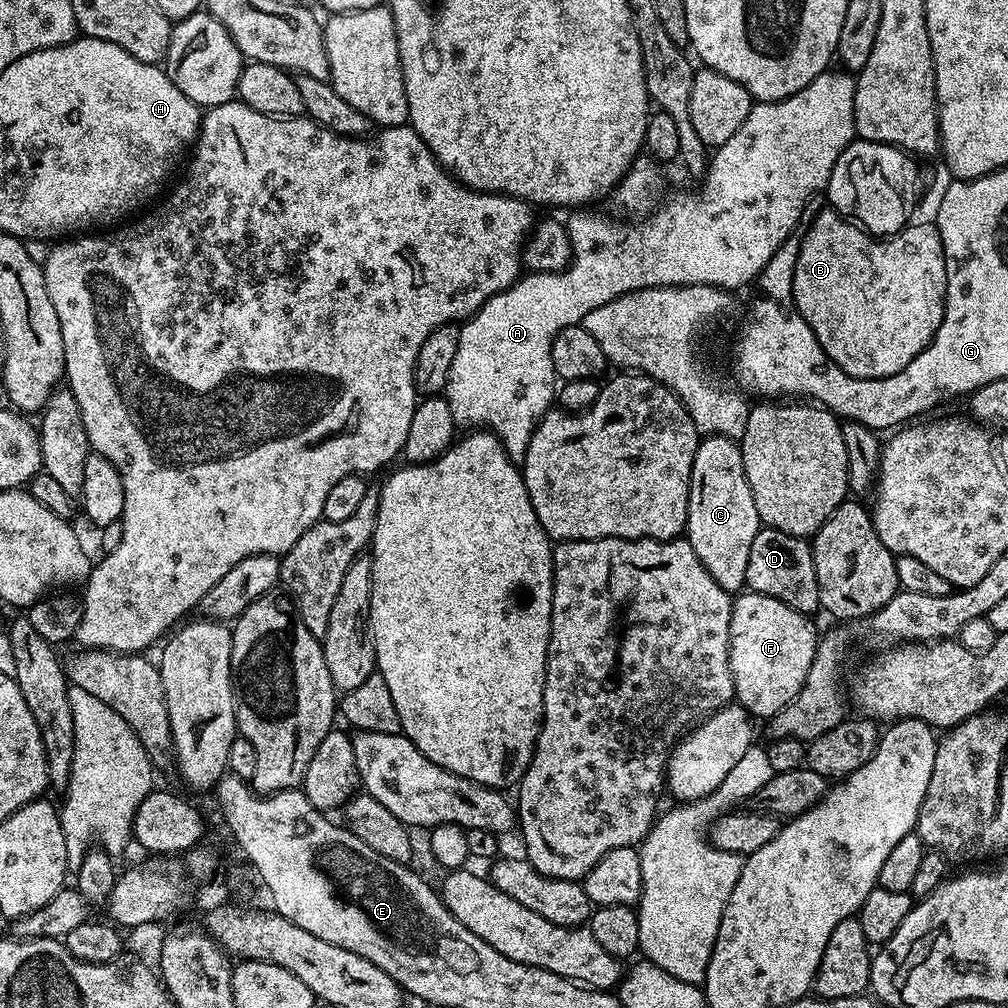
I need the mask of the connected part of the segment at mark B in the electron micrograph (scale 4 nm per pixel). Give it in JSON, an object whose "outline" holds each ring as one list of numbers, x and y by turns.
{"outline":[[827,210,820,212,812,220,812,225,800,236,800,249,794,266,794,278,792,279,792,303,802,314,802,318,810,326,812,334,818,338,822,350,844,372,852,377,860,379,877,380,882,377,890,377,899,370,905,369,922,350,926,350,936,337,938,326,944,317,944,297,948,295,948,275,946,274,946,262,944,261,944,241,940,238,940,232,931,223,909,223,902,231,887,238,869,236,862,228,856,227,851,220,844,219,839,212]]}

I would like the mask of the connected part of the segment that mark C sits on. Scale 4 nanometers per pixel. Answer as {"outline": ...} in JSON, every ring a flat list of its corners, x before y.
{"outline":[[725,436,701,439,688,485,688,544,694,554,698,554,710,578,714,578,714,582,718,582,724,592,739,593,745,587,750,545,762,527,758,506,754,506,754,494,746,478,739,443,727,440]]}

